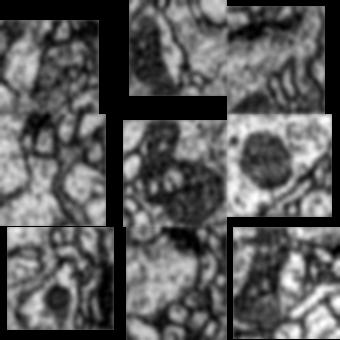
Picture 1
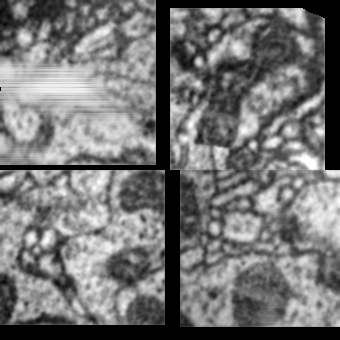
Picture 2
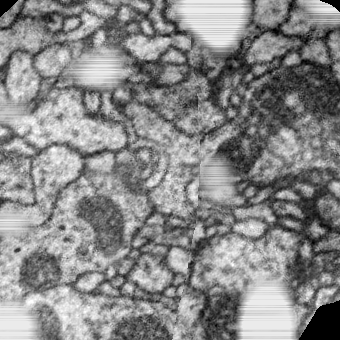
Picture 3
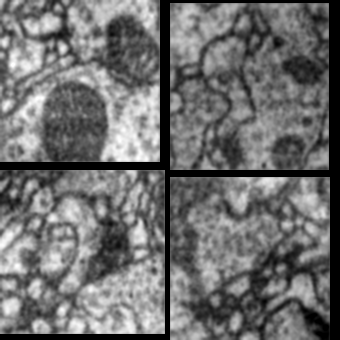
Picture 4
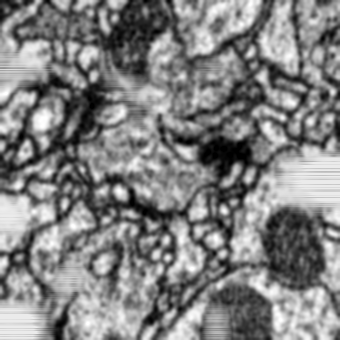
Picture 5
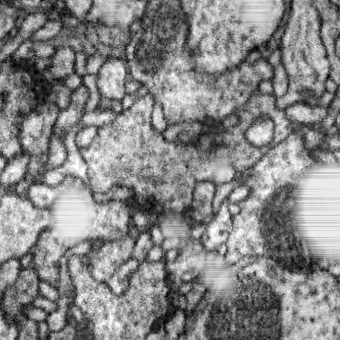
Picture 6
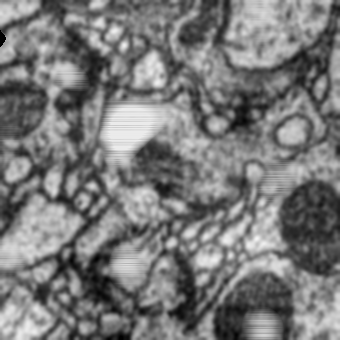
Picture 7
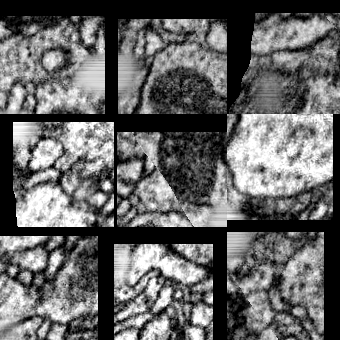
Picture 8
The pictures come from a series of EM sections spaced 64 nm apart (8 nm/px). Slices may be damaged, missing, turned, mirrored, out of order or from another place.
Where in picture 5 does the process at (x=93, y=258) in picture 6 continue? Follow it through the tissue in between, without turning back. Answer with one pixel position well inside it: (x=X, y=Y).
(x=105, y=263)

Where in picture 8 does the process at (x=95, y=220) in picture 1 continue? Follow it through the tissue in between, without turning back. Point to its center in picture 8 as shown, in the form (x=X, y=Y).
(x=46, y=153)

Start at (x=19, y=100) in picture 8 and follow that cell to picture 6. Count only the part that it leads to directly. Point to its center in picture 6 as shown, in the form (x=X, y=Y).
(x=223, y=176)

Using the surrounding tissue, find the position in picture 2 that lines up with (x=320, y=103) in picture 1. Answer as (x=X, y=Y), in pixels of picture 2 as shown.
(x=311, y=53)

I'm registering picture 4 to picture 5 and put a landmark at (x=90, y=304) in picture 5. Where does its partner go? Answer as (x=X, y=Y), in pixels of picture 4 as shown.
(x=263, y=115)

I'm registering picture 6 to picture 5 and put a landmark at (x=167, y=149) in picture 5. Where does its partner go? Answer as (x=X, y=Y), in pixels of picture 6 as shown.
(x=164, y=144)

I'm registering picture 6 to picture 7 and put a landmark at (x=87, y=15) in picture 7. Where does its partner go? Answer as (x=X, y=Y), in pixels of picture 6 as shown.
(x=39, y=42)

